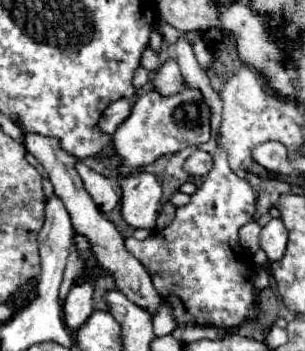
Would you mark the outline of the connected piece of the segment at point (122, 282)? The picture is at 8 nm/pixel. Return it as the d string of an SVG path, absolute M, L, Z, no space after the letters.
M27 134L27 142L25 148L29 154L33 154L41 166L45 168L45 172L49 174L49 180L55 188L55 194L61 196L67 212L71 214L73 220L73 228L77 232L81 232L83 236L89 238L91 242L91 250L99 262L99 266L103 270L107 270L113 280L115 286L121 288L121 292L125 292L125 296L129 296L129 300L133 300L135 304L141 304L141 308L149 308L149 312L153 312L153 316L161 310L163 306L163 298L157 294L157 290L151 284L151 276L147 274L147 270L141 266L139 260L135 260L123 246L123 236L117 232L117 228L103 216L103 212L97 208L97 204L91 200L91 196L85 192L83 182L79 178L79 174L75 172L75 158L71 154L67 154L61 146L57 138L47 138L41 134Z

